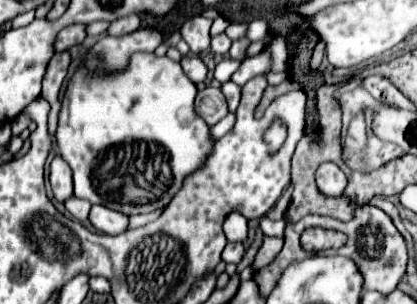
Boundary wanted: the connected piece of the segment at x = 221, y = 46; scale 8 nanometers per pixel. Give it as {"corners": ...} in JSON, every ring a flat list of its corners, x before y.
{"corners":[[219,33,219,35,215,35,215,37,211,39,211,51,213,51,213,53,227,55,229,47,231,47,231,39,229,39,225,33]]}

